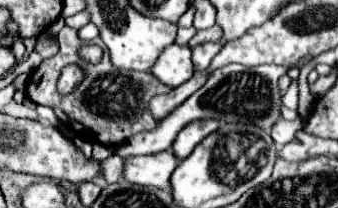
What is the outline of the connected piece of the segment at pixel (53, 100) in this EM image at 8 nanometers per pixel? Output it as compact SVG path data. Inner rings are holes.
M65 26L57 34L57 40L59 40L59 52L53 58L43 60L41 66L29 76L27 96L35 104L53 108L57 118L63 124L71 126L69 130L73 130L73 134L83 138L95 138L99 144L111 146L111 148L121 144L129 136L135 136L137 132L149 130L153 128L153 124L157 124L153 116L149 116L149 100L157 94L167 94L171 90L169 86L161 84L151 72L117 72L109 62L107 48L103 48L103 58L99 64L85 62L79 56L79 48L83 42L77 36L77 30L73 28ZM71 62L81 62L81 68L87 70L87 78L81 84L81 88L73 92L73 96L61 96L55 88L55 82L57 82L59 70Z

